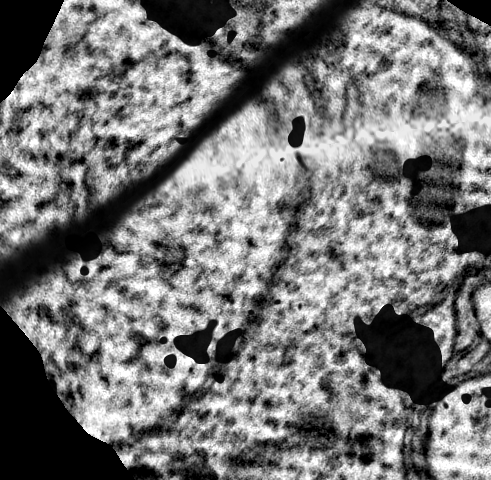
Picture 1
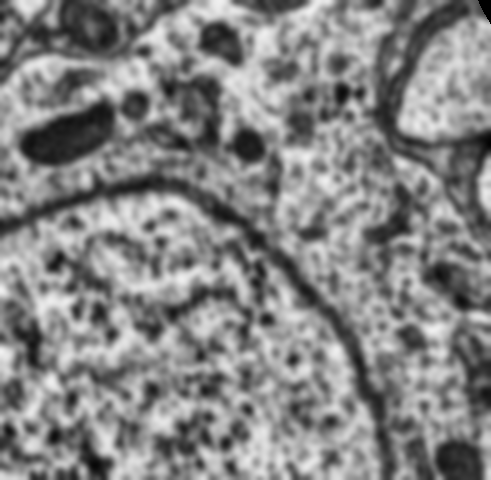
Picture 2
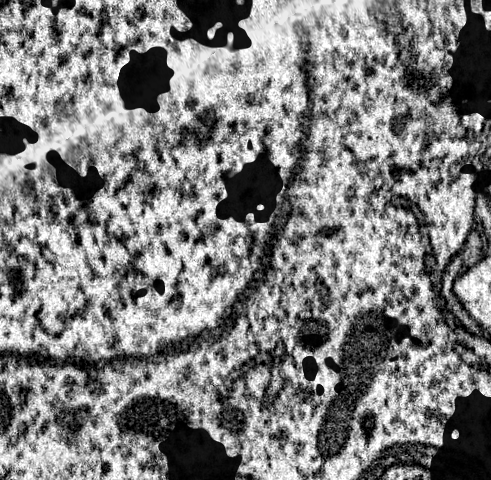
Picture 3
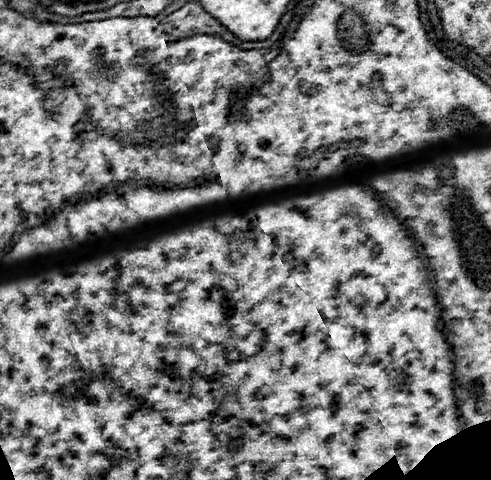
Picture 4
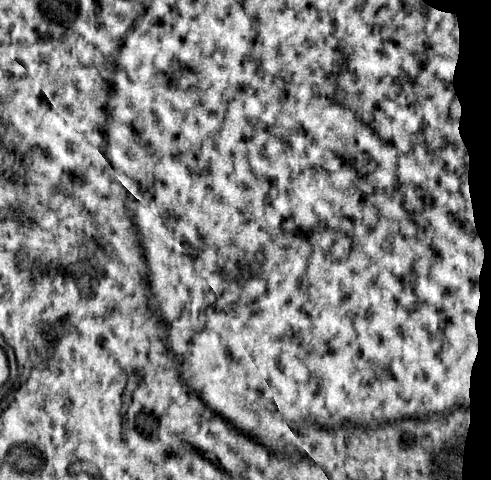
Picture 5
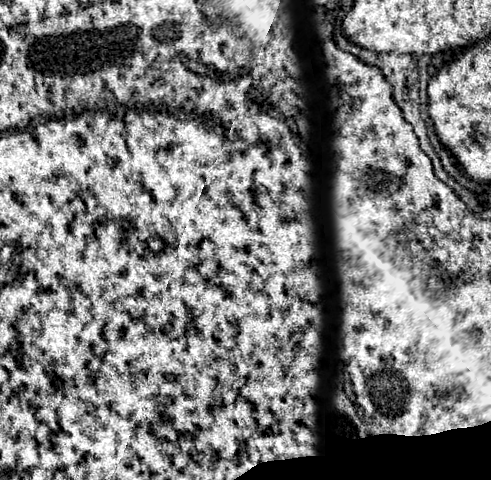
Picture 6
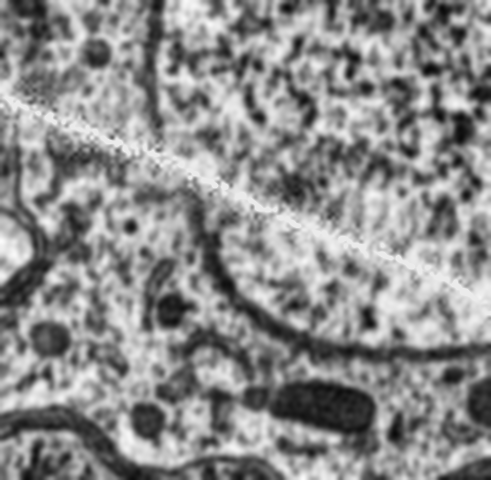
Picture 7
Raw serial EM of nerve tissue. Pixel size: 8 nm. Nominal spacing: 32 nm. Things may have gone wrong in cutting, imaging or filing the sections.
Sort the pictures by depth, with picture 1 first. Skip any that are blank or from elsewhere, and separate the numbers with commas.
1, 3, 2, 6, 7, 5, 4

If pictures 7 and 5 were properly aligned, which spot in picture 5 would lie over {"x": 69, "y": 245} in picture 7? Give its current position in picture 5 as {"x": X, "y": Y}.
{"x": 41, "y": 360}

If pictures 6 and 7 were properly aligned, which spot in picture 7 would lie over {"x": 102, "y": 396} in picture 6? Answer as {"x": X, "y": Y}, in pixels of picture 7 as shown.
{"x": 404, "y": 61}

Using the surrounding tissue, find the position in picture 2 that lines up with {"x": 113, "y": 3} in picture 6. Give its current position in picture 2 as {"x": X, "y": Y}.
{"x": 86, "y": 81}

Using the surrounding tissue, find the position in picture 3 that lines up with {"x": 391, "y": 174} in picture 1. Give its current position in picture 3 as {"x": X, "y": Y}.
{"x": 323, "y": 328}

